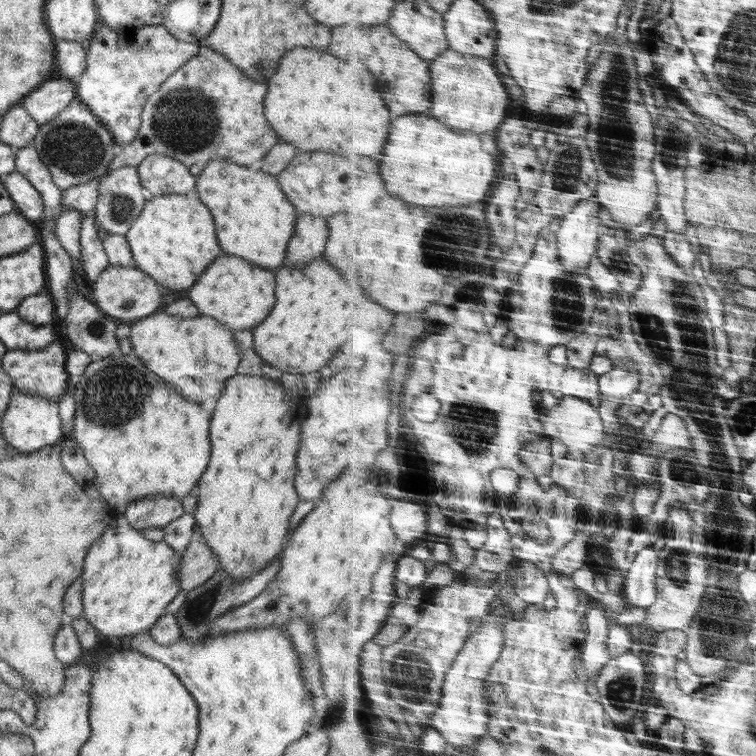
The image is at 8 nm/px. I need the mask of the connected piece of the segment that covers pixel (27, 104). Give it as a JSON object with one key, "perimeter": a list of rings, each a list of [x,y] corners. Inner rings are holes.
{"perimeter":[[[48,80],[27,94],[20,104],[39,125],[43,125],[75,100],[74,84],[68,80]]]}

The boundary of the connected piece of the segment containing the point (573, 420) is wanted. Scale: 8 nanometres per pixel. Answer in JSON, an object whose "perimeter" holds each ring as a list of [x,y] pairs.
{"perimeter":[[[564,397],[555,407],[542,409],[542,422],[546,426],[546,438],[560,440],[577,455],[590,455],[605,440],[604,420],[596,401],[580,397]]]}

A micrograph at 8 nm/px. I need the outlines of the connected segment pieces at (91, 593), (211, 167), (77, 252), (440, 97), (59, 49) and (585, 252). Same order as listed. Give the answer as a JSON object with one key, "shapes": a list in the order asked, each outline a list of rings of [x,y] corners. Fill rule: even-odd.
{"shapes":[[[[116,515],[90,545],[84,562],[82,617],[100,636],[145,635],[181,590],[178,584],[180,559],[181,552],[163,540],[146,539],[141,531],[128,524],[124,515]]],[[[214,159],[197,177],[195,194],[212,213],[218,244],[226,254],[239,256],[250,264],[273,272],[283,264],[298,213],[282,193],[276,176]]],[[[63,210],[53,225],[56,240],[66,249],[71,258],[81,260],[81,222],[84,216],[76,210]]],[[[450,48],[431,66],[434,96],[430,113],[440,122],[452,128],[473,130],[478,134],[484,134],[498,130],[508,118],[506,116],[508,116],[512,96],[502,80],[494,58],[462,54]]],[[[56,38],[54,39],[54,48],[58,72],[70,80],[79,80],[86,68],[86,45]]],[[[594,197],[581,201],[574,211],[562,219],[557,234],[562,246],[561,259],[568,272],[580,272],[591,266],[605,230],[598,217],[600,209],[606,210]]]]}

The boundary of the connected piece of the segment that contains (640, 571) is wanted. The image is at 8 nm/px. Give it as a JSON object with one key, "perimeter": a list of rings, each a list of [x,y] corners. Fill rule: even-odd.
{"perimeter":[[[650,546],[641,550],[628,569],[626,596],[632,606],[650,608],[658,598],[657,572],[661,563],[660,552]]]}

